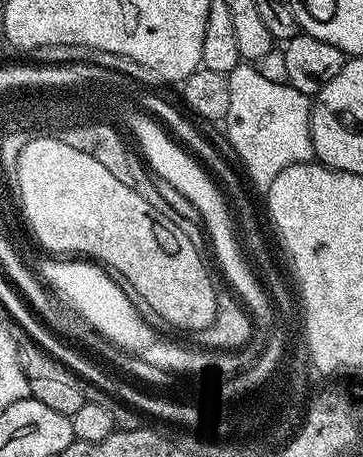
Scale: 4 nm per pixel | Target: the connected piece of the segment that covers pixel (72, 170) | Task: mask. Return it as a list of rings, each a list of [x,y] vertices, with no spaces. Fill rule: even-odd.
[[[49,136],[35,138],[27,143],[19,155],[18,191],[20,193],[19,209],[23,221],[37,238],[36,244],[53,245],[53,249],[85,249],[85,253],[97,253],[97,257],[105,257],[105,261],[113,261],[113,269],[122,275],[141,293],[149,303],[164,303],[169,306],[176,327],[202,327],[211,323],[215,308],[214,289],[208,285],[213,281],[207,279],[200,270],[195,257],[169,227],[164,226],[157,215],[148,206],[129,193],[129,189],[121,189],[117,179],[111,175],[98,159],[83,151],[68,146]]]

